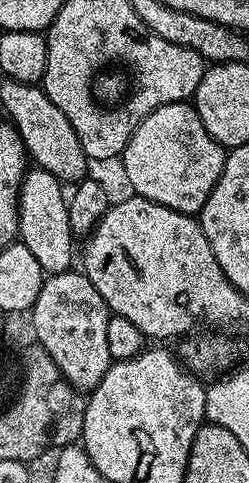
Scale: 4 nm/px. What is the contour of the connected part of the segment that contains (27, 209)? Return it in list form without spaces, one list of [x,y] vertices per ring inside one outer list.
[[[41,167],[28,169],[21,182],[18,202],[18,237],[38,261],[42,273],[53,275],[72,267],[75,235],[69,224],[68,199],[64,185]]]

